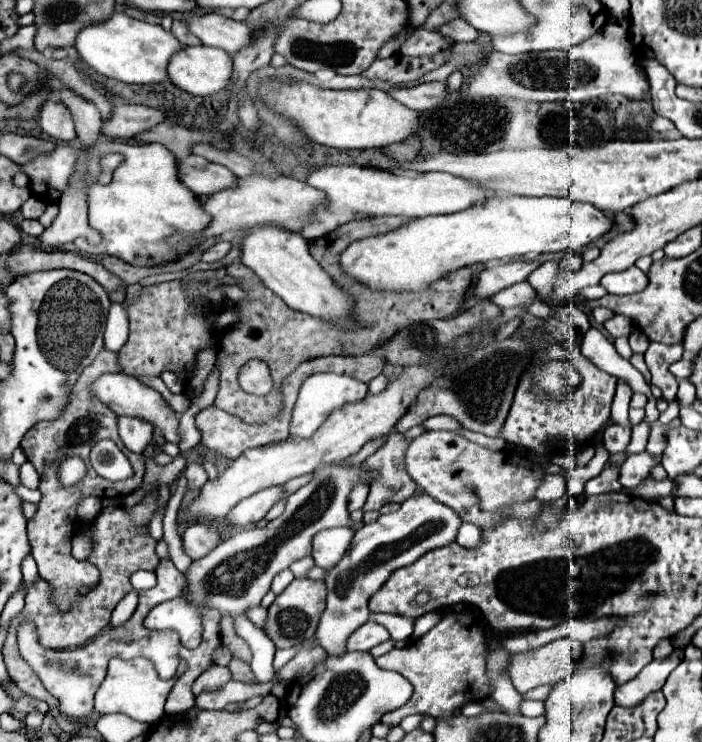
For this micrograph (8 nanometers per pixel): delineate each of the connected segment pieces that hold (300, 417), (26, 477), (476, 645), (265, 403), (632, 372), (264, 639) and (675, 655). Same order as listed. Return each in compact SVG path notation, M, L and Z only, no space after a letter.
M312 374L310 378L304 380L298 400L294 404L292 410L292 420L290 420L290 436L296 438L310 438L320 426L322 422L332 414L332 410L342 408L344 404L352 404L352 402L360 402L364 400L368 392L368 386L364 382L358 382L350 376L340 376L340 374Z
M28 460L19 468L20 480L23 485L28 488L38 488L40 477L34 466Z
M450 612L436 626L436 636L422 636L414 644L396 648L378 658L378 666L384 670L396 670L414 686L414 696L402 708L382 716L388 726L398 726L402 718L410 714L428 714L434 718L452 716L454 710L466 702L480 702L490 694L486 678L486 644L480 624L462 612Z
M390 216L366 218L366 220L342 224L334 232L310 242L310 252L322 264L322 268L328 274L332 274L336 278L336 282L346 286L352 292L352 296L356 296L356 318L364 324L364 328L356 328L356 332L354 330L340 332L338 328L332 328L328 322L324 322L320 318L314 318L304 312L296 312L296 310L288 308L282 302L282 298L274 296L254 276L254 272L250 268L246 268L240 262L230 264L226 268L226 272L228 272L228 276L238 280L238 286L246 292L248 300L236 304L238 320L220 336L218 354L216 354L216 368L220 370L220 386L218 386L218 396L214 400L214 406L230 412L234 416L240 416L246 422L256 422L256 424L266 422L278 414L282 400L280 400L278 392L272 392L268 396L268 400L260 400L258 396L246 394L240 388L238 372L248 360L252 360L252 358L264 360L270 366L276 386L280 386L282 378L294 370L294 368L288 368L288 352L292 352L294 364L300 364L300 362L316 358L316 356L370 354L374 348L380 348L384 342L388 342L400 328L404 328L412 322L426 322L426 320L434 320L434 318L454 316L464 300L464 292L468 290L468 286L472 282L472 268L458 268L456 272L450 272L448 276L436 280L436 284L430 284L424 292L372 292L370 288L356 284L356 280L352 280L350 276L344 276L344 270L340 268L338 258L340 258L340 252L344 248L348 248L348 244L352 244L354 240L360 240L360 238L390 232L390 230L402 226L404 222L406 222L406 218L402 218L402 216L398 220L390 218Z
M600 330L586 332L586 336L582 340L582 354L594 366L598 366L602 372L608 372L608 374L612 374L616 378L624 378L634 392L642 392L648 398L652 396L650 394L650 386L646 384L644 376L628 360L624 360L616 352L614 344L610 344L610 340Z
M234 618L236 622L236 632L248 642L250 652L252 652L252 660L250 660L250 668L256 676L258 682L270 682L274 678L274 668L272 668L272 660L274 660L274 652L276 646L272 644L272 640L264 634L264 630L256 628L250 620L244 618Z
M674 648L666 658L654 658L638 672L638 676L616 688L614 704L622 708L634 708L636 704L640 704L640 700L644 700L648 694L662 688L664 680L680 664L682 658L684 658L682 648Z

